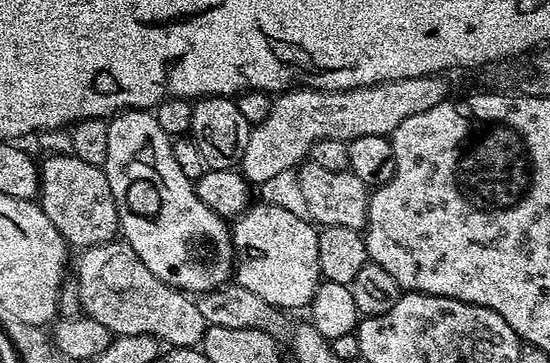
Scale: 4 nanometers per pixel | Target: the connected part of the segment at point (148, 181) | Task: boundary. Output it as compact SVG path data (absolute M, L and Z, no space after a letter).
M130 108L127 112L116 113L108 120L108 129L110 130L110 142L106 145L106 162L102 167L106 174L106 182L110 182L110 194L114 194L114 202L120 219L119 235L122 237L123 243L129 244L134 250L134 254L138 254L138 258L142 258L142 262L146 262L146 270L150 270L150 274L154 274L154 278L162 278L162 282L166 282L172 288L177 288L180 292L203 294L213 292L215 288L225 287L234 276L234 249L229 221L225 217L214 214L214 210L210 210L202 203L198 198L193 181L188 180L186 174L182 174L182 169L178 167L178 162L174 159L173 137L167 136L162 130L162 126L158 126L155 115L151 111L142 108Z

